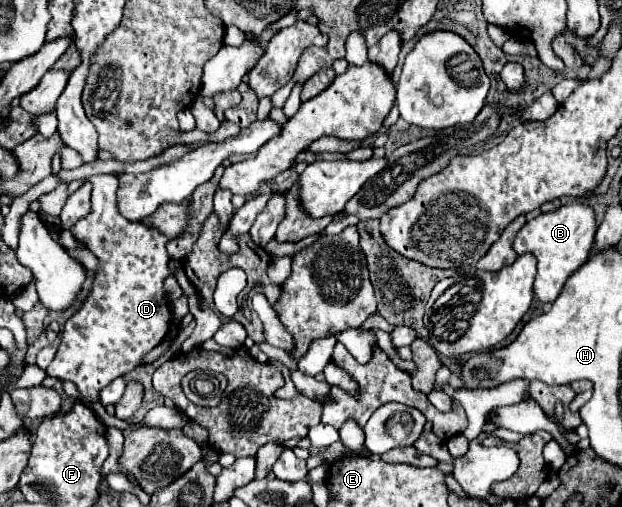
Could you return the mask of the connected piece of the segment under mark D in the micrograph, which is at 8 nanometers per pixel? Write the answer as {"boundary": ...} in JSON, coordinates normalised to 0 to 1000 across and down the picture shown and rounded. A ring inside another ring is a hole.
{"boundary":[[[183,341],[177,345],[145,345],[138,349],[151,365],[148,377],[148,420],[122,444],[116,444],[116,464],[125,475],[125,483],[141,487],[154,511],[158,511],[158,535],[151,542],[151,558],[145,570],[145,582],[132,594],[129,613],[122,613],[96,649],[96,680],[90,692],[90,704],[74,724],[74,740],[109,748],[116,751],[125,771],[132,775],[132,787],[138,795],[158,791],[158,775],[164,763],[170,763],[186,744],[212,732],[222,724],[225,708],[241,696],[254,677],[260,677],[273,657],[277,637],[277,602],[273,590],[264,582],[264,550],[277,538],[270,527],[270,499],[267,479],[270,467],[260,464],[244,444],[206,444],[193,420],[186,420],[186,365],[190,349]]]}

